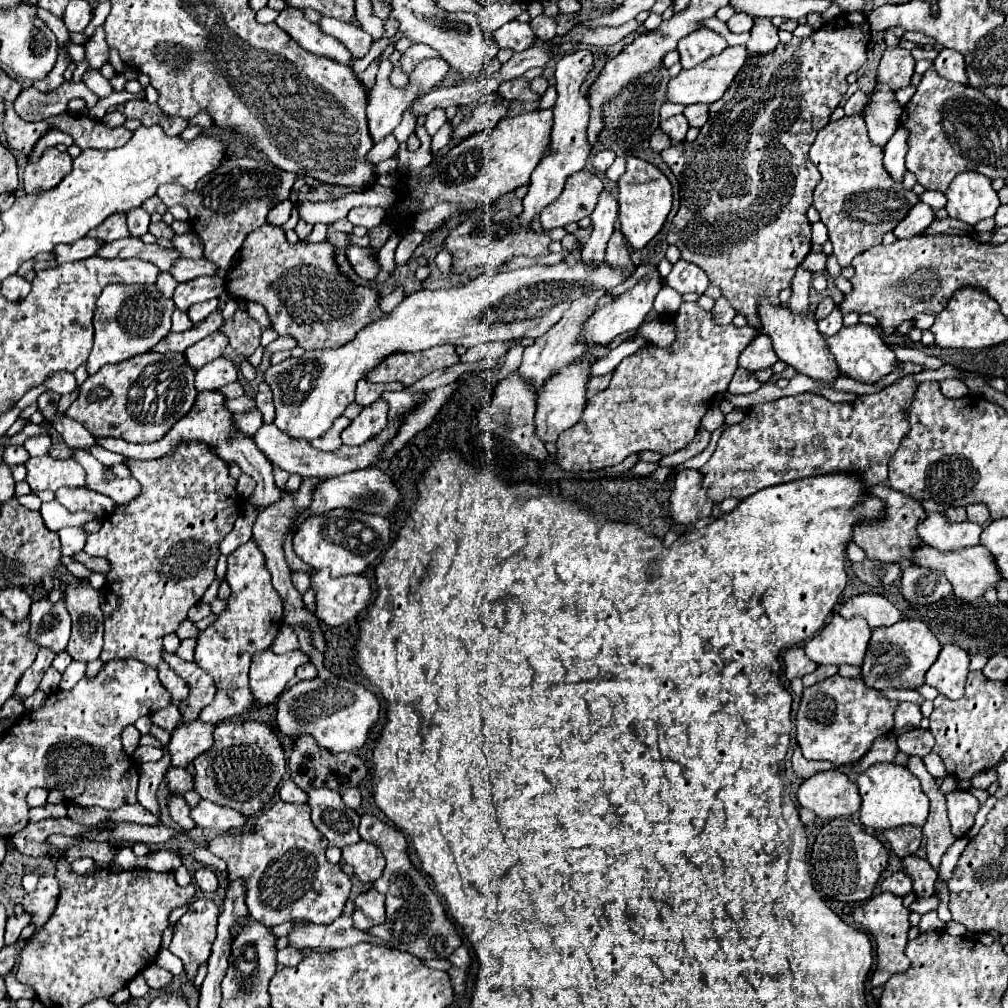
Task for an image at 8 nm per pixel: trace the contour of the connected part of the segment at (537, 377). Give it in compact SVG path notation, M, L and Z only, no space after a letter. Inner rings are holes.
M592 288L588 294L584 294L584 296L580 296L578 300L574 300L572 306L568 308L568 312L562 316L562 320L560 320L550 332L546 332L544 336L536 338L536 342L534 342L532 346L526 346L526 348L524 348L524 356L522 356L522 364L520 364L518 372L534 382L536 392L540 390L540 386L544 384L544 380L546 380L550 374L554 374L556 370L560 370L562 366L566 366L572 358L576 358L576 356L580 356L580 354L586 352L586 350L582 350L582 344L574 344L574 336L578 336L578 332L582 332L582 322L588 320L588 316L594 312L598 300L600 300L604 294L606 294L606 290L596 290L596 288Z

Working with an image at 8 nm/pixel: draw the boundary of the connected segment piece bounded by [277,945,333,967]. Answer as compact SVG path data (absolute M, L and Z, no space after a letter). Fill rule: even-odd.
M288 945L286 948L277 952L277 962L283 964L286 967L296 966L305 956L310 952L330 952L333 949L330 948L305 948L296 949L295 947Z

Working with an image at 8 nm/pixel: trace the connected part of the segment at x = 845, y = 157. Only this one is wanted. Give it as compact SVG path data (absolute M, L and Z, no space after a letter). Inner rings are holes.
M844 116L842 120L828 122L810 148L810 160L822 174L814 190L814 208L828 228L834 256L840 266L850 266L854 256L880 244L882 236L892 232L906 212L910 212L912 204L920 202L918 194L890 178L882 164L882 156L882 148L870 144L862 116Z

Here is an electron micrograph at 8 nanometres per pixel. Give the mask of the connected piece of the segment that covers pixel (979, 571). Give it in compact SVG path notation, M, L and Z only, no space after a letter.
M920 544L914 550L914 556L910 556L910 562L918 564L918 566L926 566L932 570L940 570L946 574L946 578L950 580L950 584L954 586L954 594L962 600L976 600L980 598L988 586L998 586L998 580L1002 578L998 574L998 568L990 556L990 552L986 552L984 546L974 546L974 548L962 548L962 552L938 552L926 544Z

